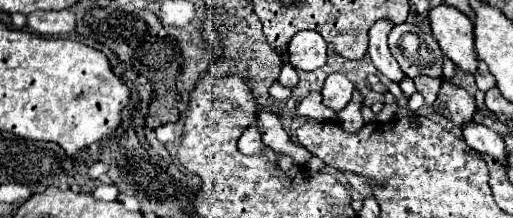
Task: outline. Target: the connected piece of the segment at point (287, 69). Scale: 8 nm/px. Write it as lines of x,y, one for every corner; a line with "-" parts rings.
284,63
282,73
280,73
280,77
278,77
278,83
284,85
284,87
296,87
296,85
298,85
296,69
294,69
290,63

